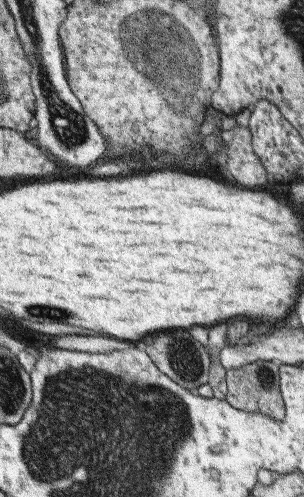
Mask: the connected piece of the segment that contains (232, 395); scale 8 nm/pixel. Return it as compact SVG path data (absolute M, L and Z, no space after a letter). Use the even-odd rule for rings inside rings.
M254 361L240 368L226 369L227 401L238 409L246 411L262 411L271 416L274 421L282 421L287 416L281 378L279 377L280 364L273 361Z

